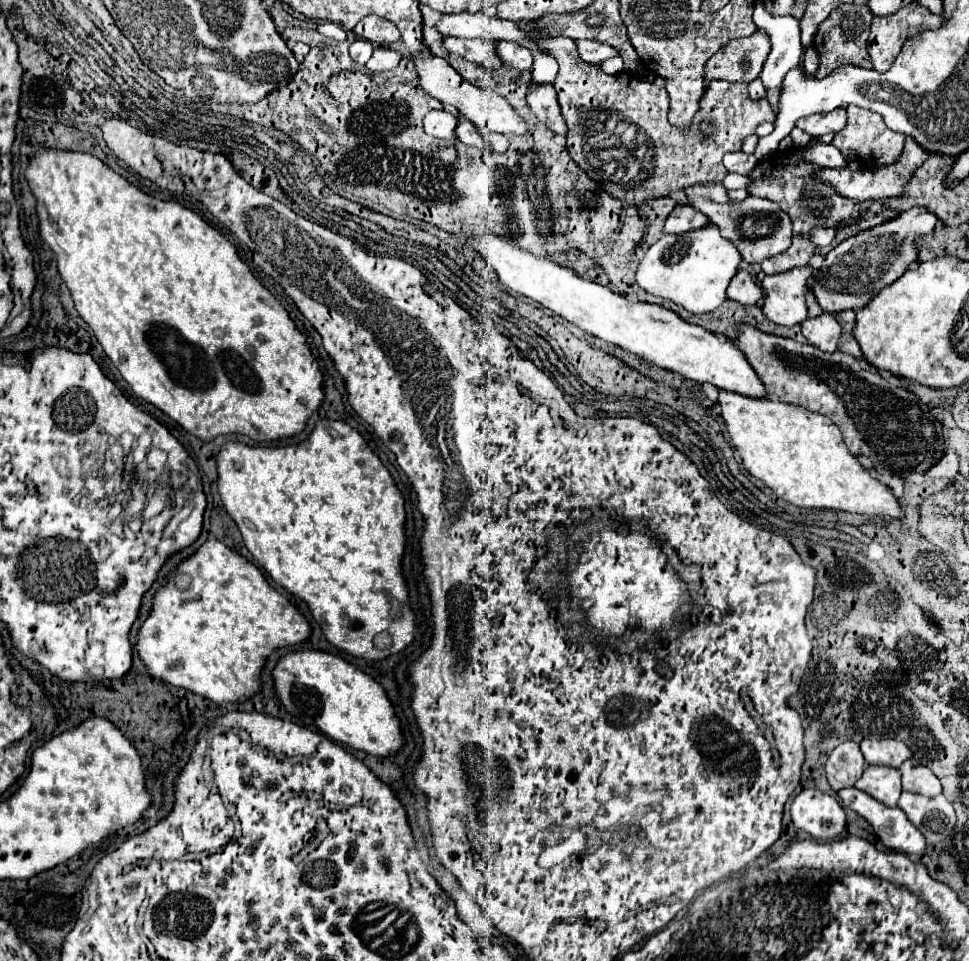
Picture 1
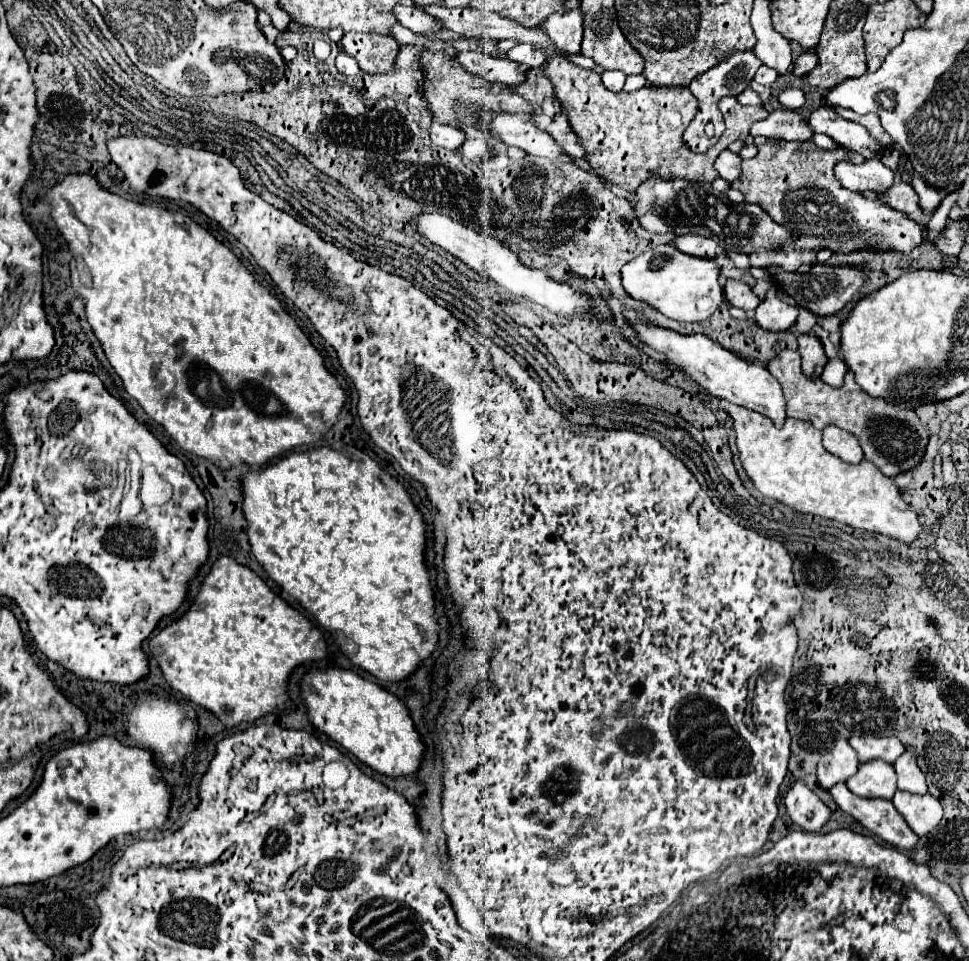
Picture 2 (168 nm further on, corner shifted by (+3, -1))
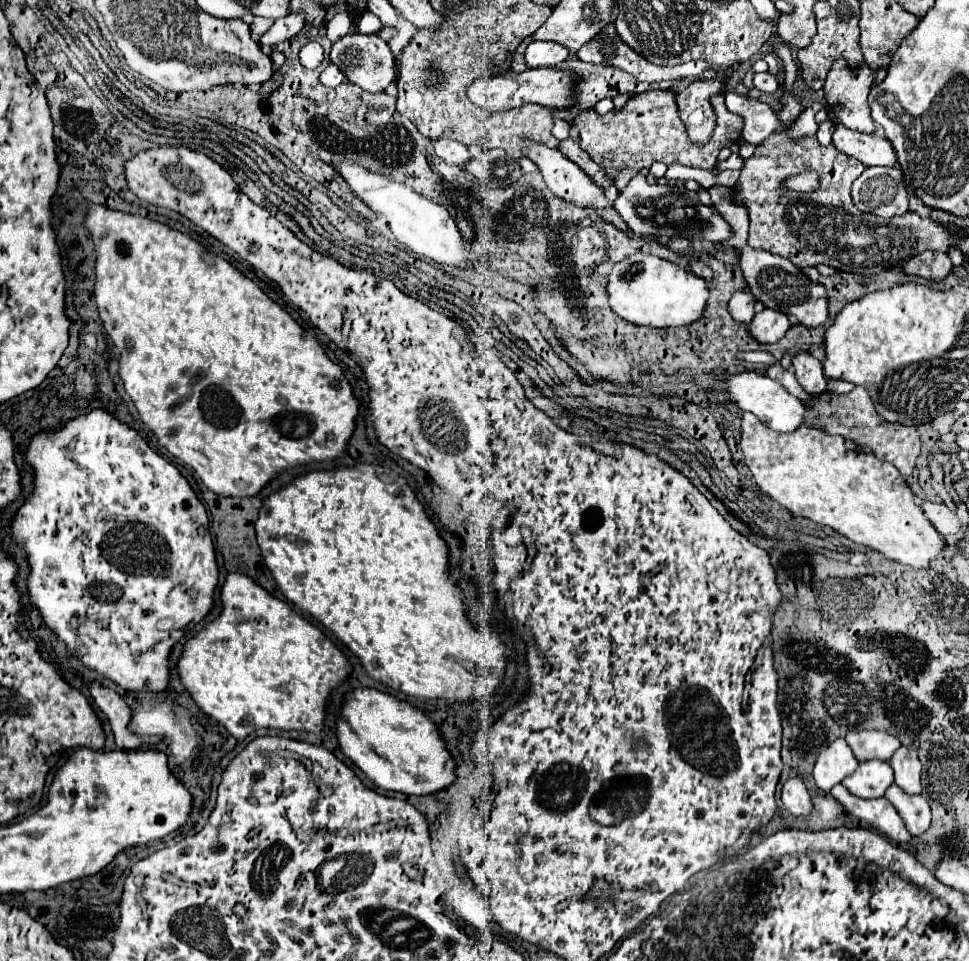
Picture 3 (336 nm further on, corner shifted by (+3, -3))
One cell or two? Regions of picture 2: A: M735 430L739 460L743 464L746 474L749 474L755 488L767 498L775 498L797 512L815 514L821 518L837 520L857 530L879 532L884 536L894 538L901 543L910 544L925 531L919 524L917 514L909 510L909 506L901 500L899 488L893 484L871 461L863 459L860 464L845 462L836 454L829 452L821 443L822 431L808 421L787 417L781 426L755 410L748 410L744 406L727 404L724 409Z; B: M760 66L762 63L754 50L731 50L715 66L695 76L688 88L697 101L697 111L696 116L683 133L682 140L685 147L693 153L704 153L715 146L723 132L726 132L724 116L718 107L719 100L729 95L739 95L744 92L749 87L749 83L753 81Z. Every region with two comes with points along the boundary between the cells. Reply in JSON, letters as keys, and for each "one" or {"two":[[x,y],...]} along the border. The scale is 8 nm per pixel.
{"A":"one","B":"one"}

